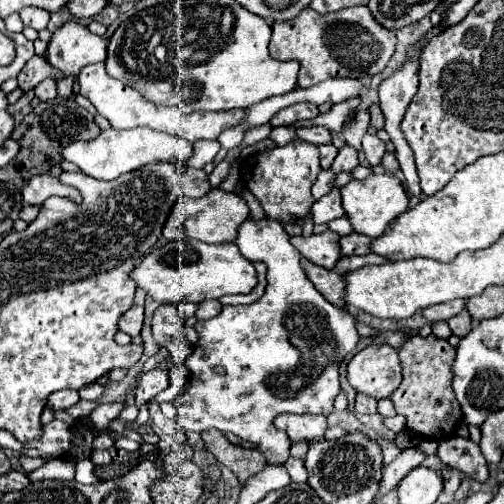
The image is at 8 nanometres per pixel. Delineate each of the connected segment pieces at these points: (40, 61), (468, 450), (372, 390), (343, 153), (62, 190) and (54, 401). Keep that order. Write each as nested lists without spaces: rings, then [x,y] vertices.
[[[34,55],[22,69],[22,73],[18,75],[18,87],[24,89],[24,91],[30,91],[34,89],[40,81],[44,79],[54,79],[54,81],[60,81],[62,75],[58,73],[58,69],[54,69],[44,57],[40,55]]]
[[[450,437],[446,441],[440,441],[438,457],[442,459],[444,465],[460,469],[464,475],[468,475],[480,483],[488,479],[488,463],[486,463],[480,447],[470,439]]]
[[[374,343],[352,357],[348,363],[348,381],[358,393],[374,399],[388,399],[402,381],[398,349],[388,343]]]
[[[344,145],[342,149],[340,149],[340,153],[338,153],[338,157],[334,159],[334,163],[332,163],[332,171],[338,175],[338,173],[350,173],[350,171],[354,171],[358,167],[358,153],[352,149],[352,147],[348,147],[348,145]]]
[[[60,165],[52,167],[48,173],[32,177],[30,183],[26,185],[26,189],[22,189],[22,199],[28,205],[42,205],[48,197],[54,195],[62,195],[62,197],[70,197],[70,201],[78,201],[78,191],[74,187],[62,185],[60,183]]]
[[[56,391],[56,393],[52,393],[50,397],[48,397],[48,409],[52,409],[52,411],[66,411],[66,409],[70,409],[70,407],[74,407],[76,403],[80,401],[80,395],[78,395],[78,391]]]

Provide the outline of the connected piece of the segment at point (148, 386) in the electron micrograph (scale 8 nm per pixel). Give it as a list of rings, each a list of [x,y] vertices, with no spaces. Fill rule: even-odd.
[[[152,369],[142,375],[138,391],[136,391],[136,403],[142,405],[150,399],[154,399],[160,391],[164,391],[170,385],[170,371],[168,369]]]

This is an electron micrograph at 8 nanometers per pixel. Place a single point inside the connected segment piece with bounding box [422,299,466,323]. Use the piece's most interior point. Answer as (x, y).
(443, 312)

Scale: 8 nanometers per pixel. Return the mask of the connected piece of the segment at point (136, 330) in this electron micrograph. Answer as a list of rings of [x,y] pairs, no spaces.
[[[130,307],[118,321],[120,331],[128,333],[130,337],[140,335],[142,329],[142,321],[144,321],[144,307]]]

